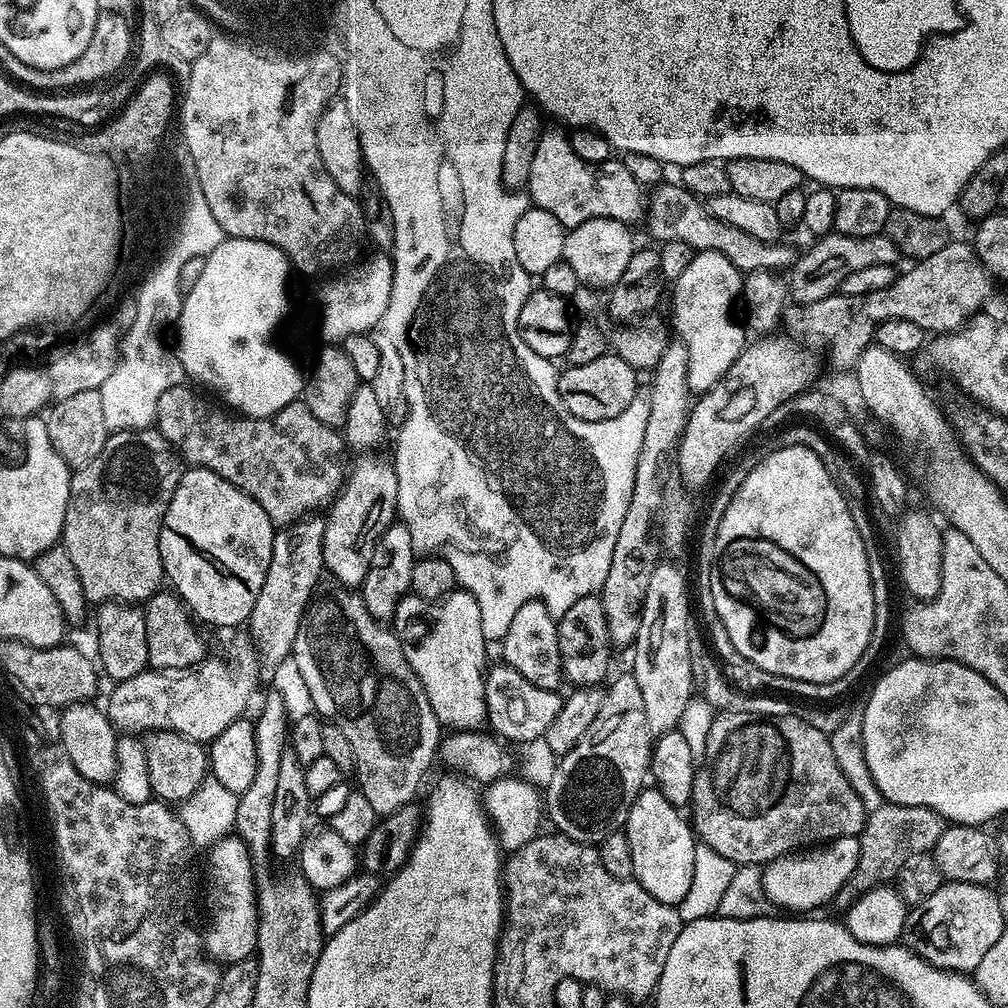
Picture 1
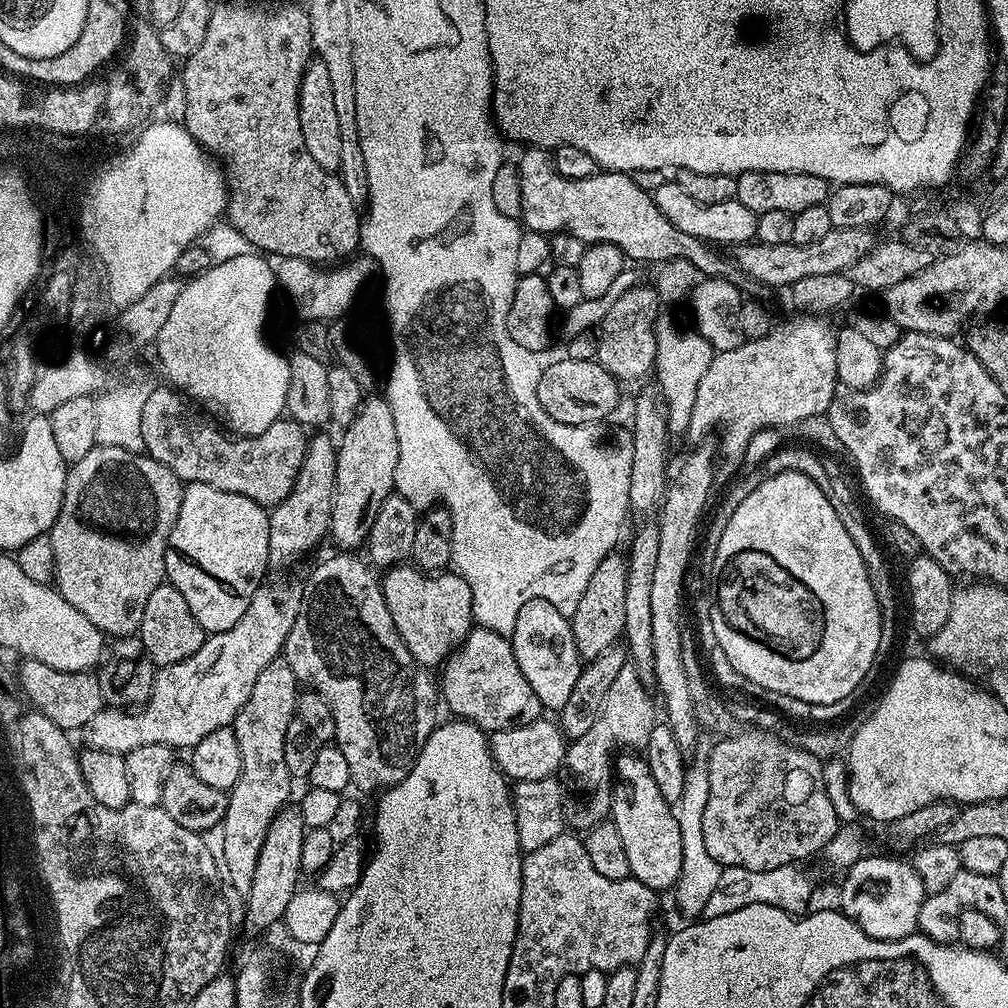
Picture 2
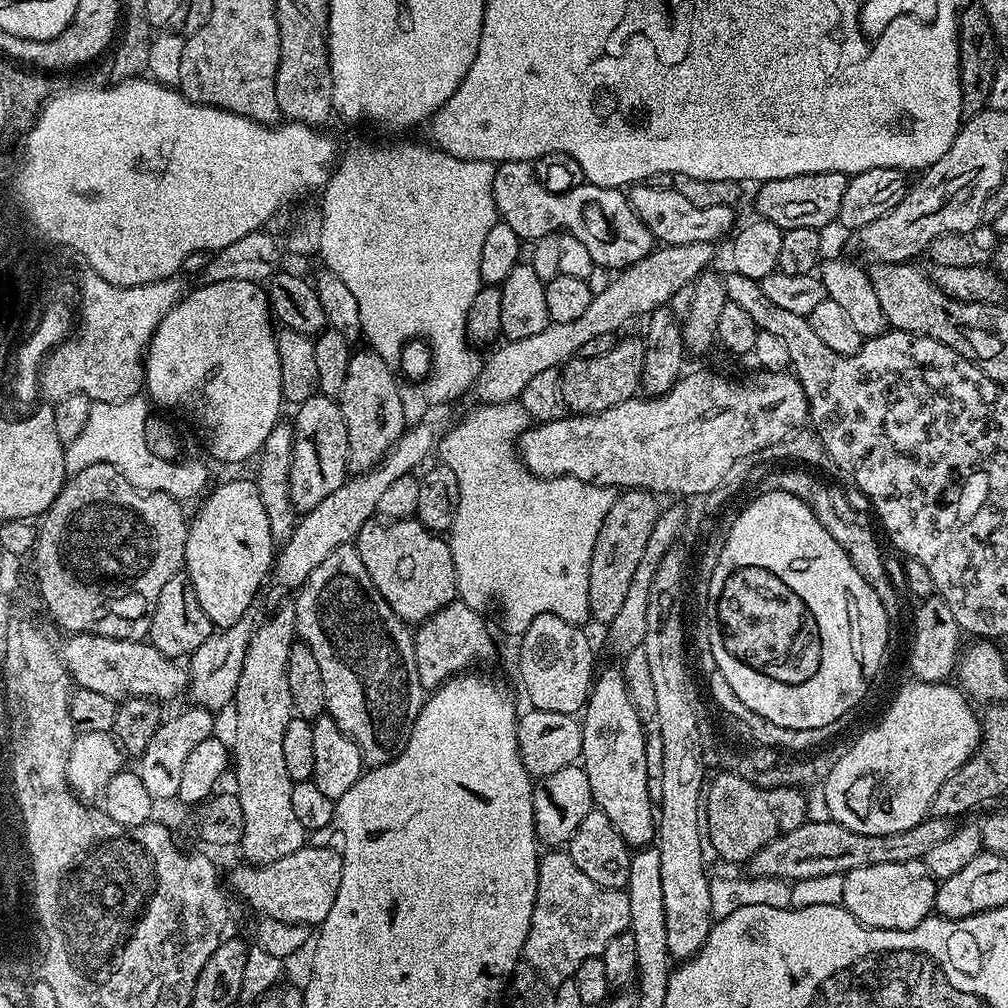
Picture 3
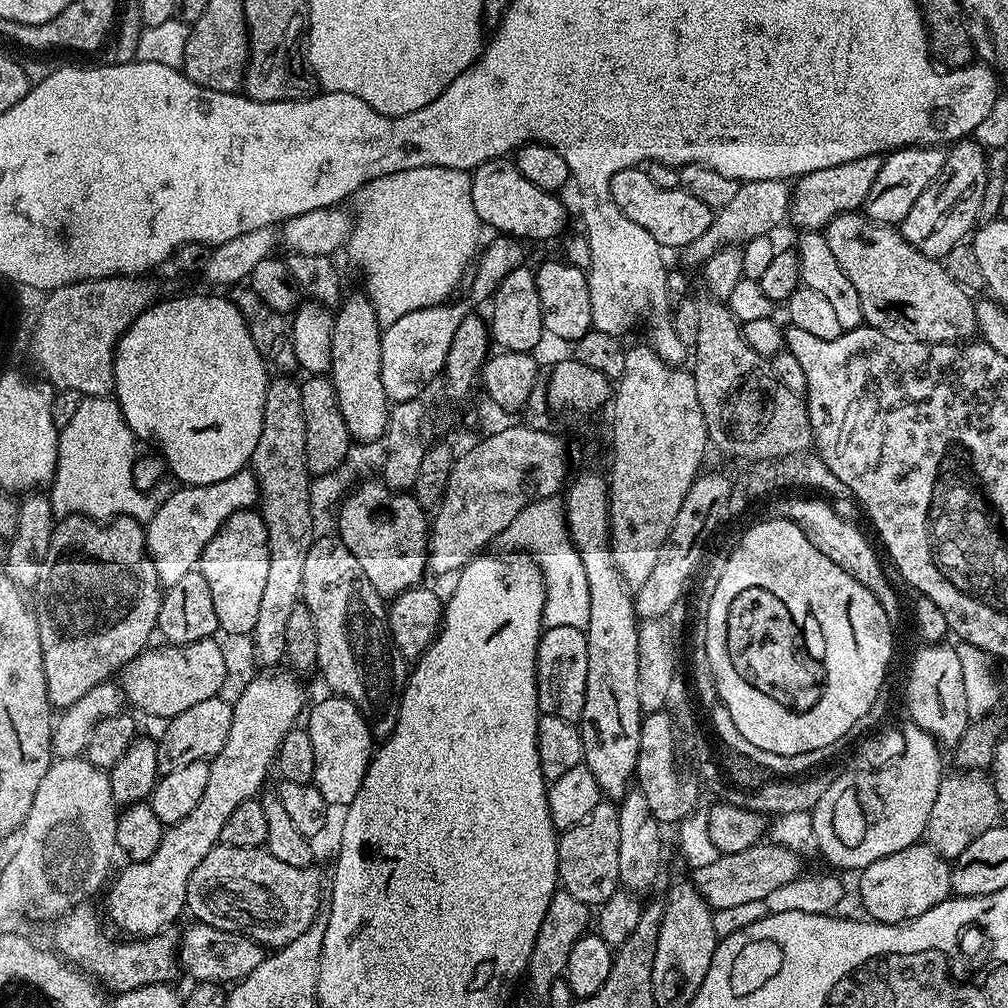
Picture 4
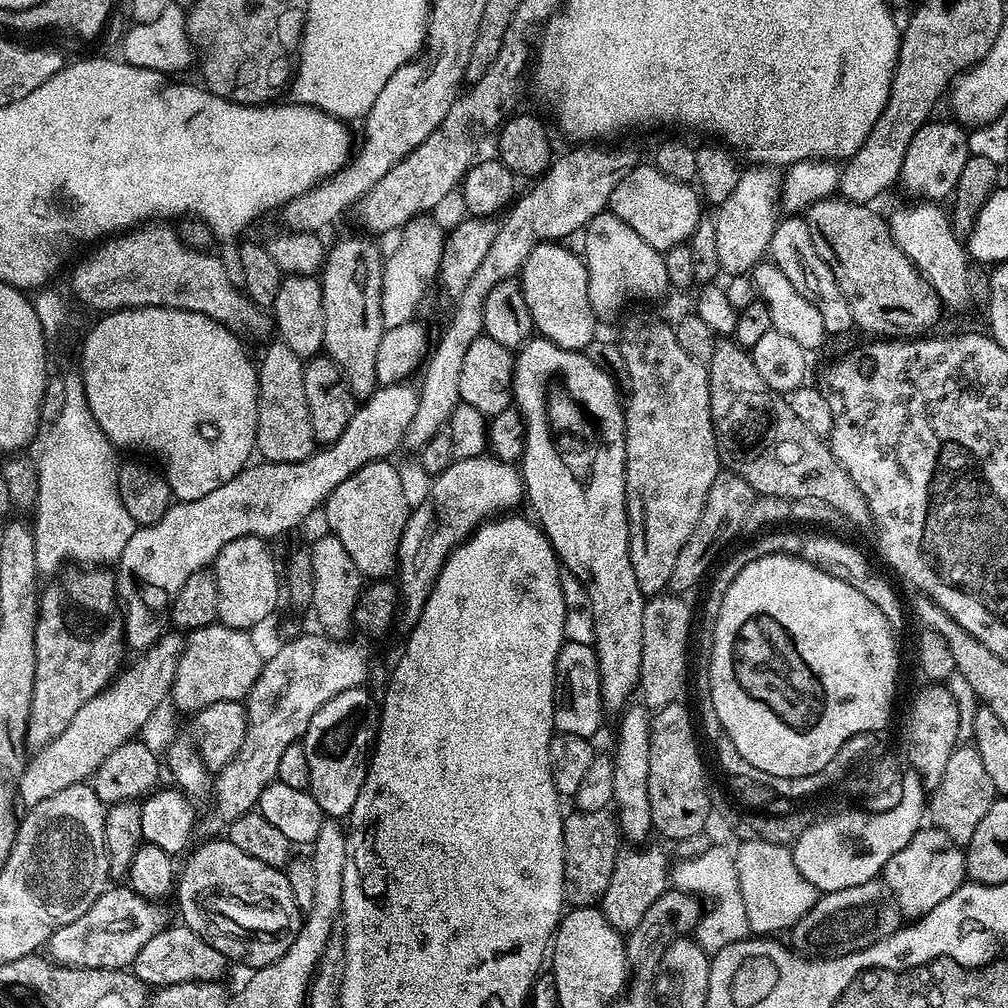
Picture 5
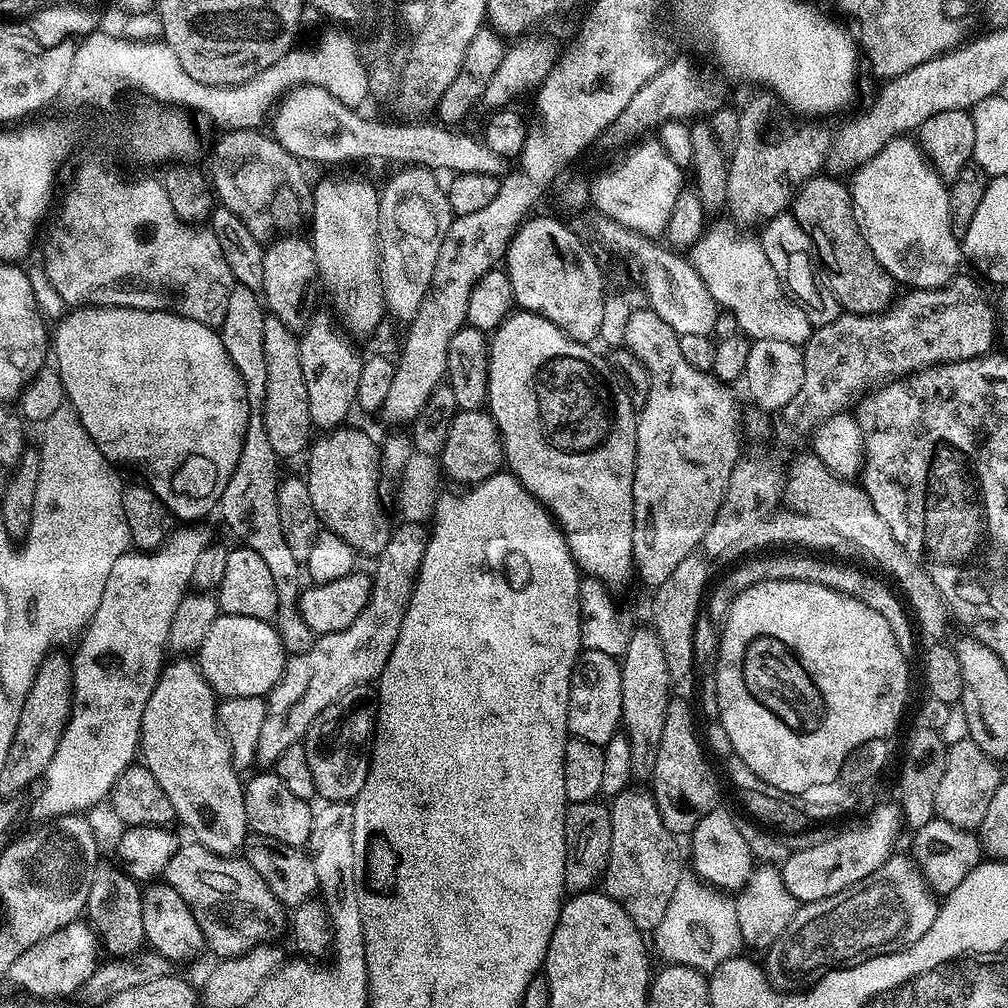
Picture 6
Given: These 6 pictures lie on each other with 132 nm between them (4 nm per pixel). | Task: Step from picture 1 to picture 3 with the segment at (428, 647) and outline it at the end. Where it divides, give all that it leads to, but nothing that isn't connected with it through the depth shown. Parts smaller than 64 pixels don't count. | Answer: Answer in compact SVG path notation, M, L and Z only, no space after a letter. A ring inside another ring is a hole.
M415 518L376 523L362 526L354 547L366 566L366 574L370 574L374 586L382 598L386 598L396 617L409 626L419 626L457 599L450 546L443 535L431 532Z

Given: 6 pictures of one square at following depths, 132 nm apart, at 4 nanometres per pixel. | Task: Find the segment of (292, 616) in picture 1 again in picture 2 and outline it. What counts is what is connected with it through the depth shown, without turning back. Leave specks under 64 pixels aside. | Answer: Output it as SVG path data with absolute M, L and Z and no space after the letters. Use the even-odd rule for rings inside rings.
M313 435L300 467L292 493L275 508L268 517L270 546L268 566L272 570L288 570L295 560L300 560L320 539L329 535L332 527L332 499L336 485L337 445L328 436Z

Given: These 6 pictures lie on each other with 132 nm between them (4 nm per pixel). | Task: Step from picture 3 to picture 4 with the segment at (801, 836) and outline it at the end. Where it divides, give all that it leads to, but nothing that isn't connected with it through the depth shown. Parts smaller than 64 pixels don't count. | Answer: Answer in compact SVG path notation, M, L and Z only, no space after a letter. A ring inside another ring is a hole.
M761 842L734 854L720 854L717 860L708 866L695 869L690 880L713 910L743 906L759 900L767 901L768 896L778 890L778 886L786 886L786 882L796 879L796 856L797 853L789 848Z

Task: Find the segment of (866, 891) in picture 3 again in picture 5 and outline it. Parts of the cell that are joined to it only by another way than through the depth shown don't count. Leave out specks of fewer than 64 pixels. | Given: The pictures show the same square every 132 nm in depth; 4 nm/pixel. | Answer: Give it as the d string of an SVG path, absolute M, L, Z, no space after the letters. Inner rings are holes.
M935 826L921 827L909 844L902 846L890 862L886 862L882 879L892 891L901 913L908 918L925 916L938 902L946 902L954 890L966 882L965 849Z

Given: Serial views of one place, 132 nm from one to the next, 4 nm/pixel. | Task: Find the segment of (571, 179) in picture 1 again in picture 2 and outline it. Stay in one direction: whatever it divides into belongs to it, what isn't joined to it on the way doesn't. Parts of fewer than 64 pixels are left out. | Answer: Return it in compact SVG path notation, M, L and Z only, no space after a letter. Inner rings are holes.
M528 146L521 152L524 153L518 161L522 200L519 219L527 231L576 236L588 246L616 246L629 261L689 259L701 277L733 282L741 279L740 269L720 253L723 251L690 234L682 234L658 210L651 192L642 190L629 173L598 170L590 178L571 180L556 169L549 149Z

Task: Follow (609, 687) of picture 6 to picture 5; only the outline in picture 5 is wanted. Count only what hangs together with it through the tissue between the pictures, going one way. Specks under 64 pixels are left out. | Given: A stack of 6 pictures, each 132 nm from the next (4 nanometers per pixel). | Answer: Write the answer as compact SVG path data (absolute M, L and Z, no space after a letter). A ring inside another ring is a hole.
M568 640L560 648L556 659L556 693L552 727L556 732L592 738L603 726L604 716L606 717L606 709L602 702L602 682L596 649L592 644Z

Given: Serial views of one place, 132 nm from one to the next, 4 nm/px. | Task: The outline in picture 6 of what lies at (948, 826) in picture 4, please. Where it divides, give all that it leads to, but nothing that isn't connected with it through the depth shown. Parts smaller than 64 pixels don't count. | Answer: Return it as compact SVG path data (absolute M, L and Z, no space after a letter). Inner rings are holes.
M970 739L948 745L946 770L942 770L942 782L938 782L938 794L934 794L936 816L950 822L950 826L979 829L982 818L986 818L986 810L990 807L990 798L994 798L994 790L998 790L1002 773L1001 765L991 760Z

